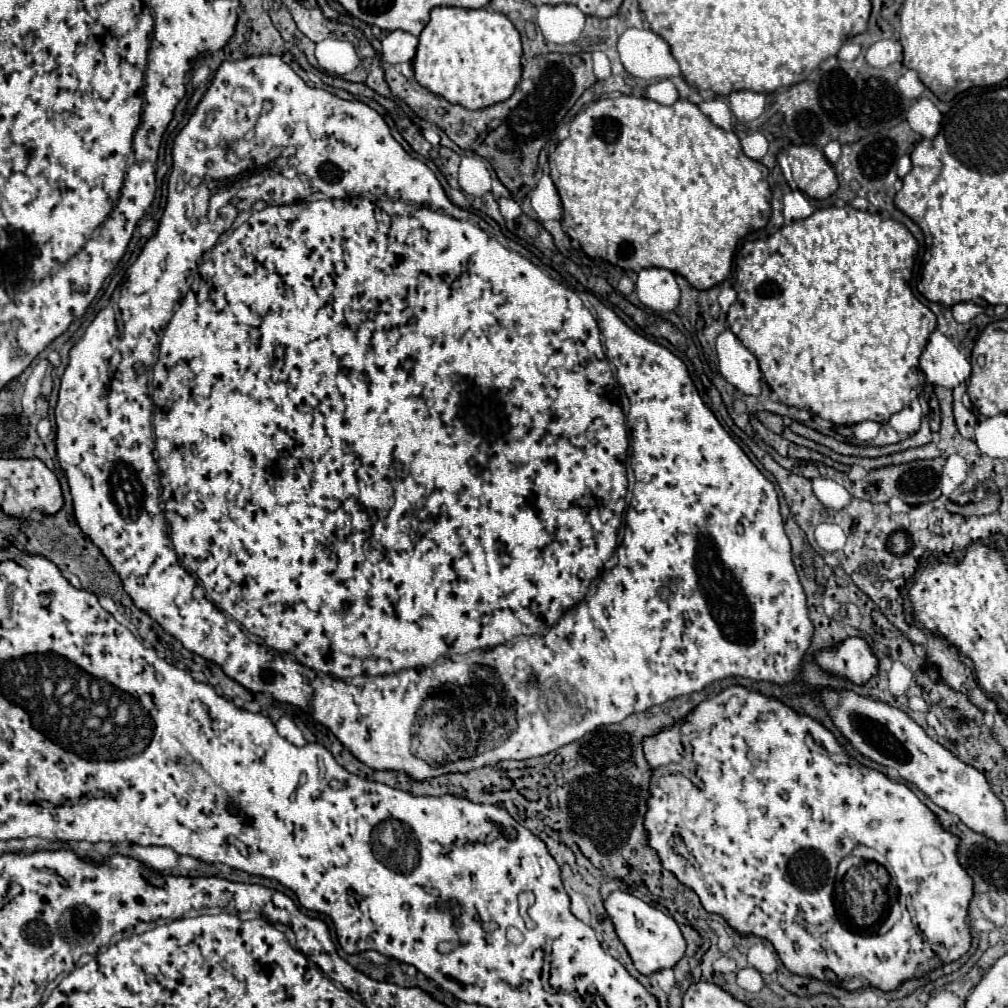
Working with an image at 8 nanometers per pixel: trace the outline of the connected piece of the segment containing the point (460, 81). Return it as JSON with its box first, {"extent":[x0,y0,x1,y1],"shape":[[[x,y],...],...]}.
{"extent":[412,8,522,110],"shape":[[[434,8],[430,14],[430,22],[418,36],[418,50],[412,66],[420,86],[428,88],[432,94],[446,98],[450,104],[460,104],[464,108],[478,110],[508,100],[512,96],[522,74],[520,58],[522,58],[520,34],[504,14],[488,8],[478,8],[478,10]]]}

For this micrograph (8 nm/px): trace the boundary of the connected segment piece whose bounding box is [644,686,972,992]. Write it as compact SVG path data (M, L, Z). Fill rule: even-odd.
M730 686L704 700L682 724L674 724L674 728L646 738L644 752L654 768L650 786L652 798L644 824L650 846L658 852L664 868L674 872L682 884L690 886L708 912L724 916L734 930L770 940L790 972L814 976L846 990L874 986L890 992L904 980L920 978L968 952L970 930L966 920L972 880L958 864L954 836L944 834L946 830L942 830L934 814L912 796L908 786L892 782L878 770L856 764L856 760L836 744L832 732L816 720L794 712L774 698L750 692L744 686ZM858 844L872 846L884 854L898 884L902 920L880 938L852 934L836 922L832 902L836 866ZM802 852L820 856L794 856Z

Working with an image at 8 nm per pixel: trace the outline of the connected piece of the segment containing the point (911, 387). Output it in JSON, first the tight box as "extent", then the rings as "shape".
{"extent":[728,204,936,426],"shape":[[[846,204],[844,208],[836,208],[836,206],[822,208],[822,210],[816,210],[810,218],[796,220],[788,226],[782,226],[768,240],[752,242],[752,252],[750,252],[750,242],[746,242],[740,248],[736,256],[736,282],[734,282],[734,290],[738,298],[728,310],[728,324],[730,324],[730,330],[738,336],[738,340],[758,358],[766,384],[778,394],[782,404],[804,408],[810,414],[816,414],[822,420],[830,420],[836,426],[858,424],[864,420],[874,420],[882,424],[882,422],[888,422],[892,414],[906,408],[918,396],[918,388],[920,388],[918,358],[926,346],[926,340],[936,330],[936,316],[930,308],[926,308],[922,302],[916,300],[904,276],[912,272],[916,252],[918,252],[918,242],[904,224],[892,218],[882,218],[880,214],[856,210],[850,204]]]}

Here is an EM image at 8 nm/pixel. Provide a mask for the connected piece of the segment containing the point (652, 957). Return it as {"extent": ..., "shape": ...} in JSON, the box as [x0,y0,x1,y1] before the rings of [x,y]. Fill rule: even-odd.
{"extent":[604,890,686,974],"shape":[[[614,890],[604,898],[604,908],[608,912],[608,918],[612,920],[612,926],[620,938],[620,942],[626,946],[634,968],[640,974],[650,974],[656,972],[660,968],[672,968],[686,950],[686,942],[682,938],[682,932],[678,928],[678,924],[666,916],[664,912],[660,912],[658,908],[642,902],[640,898],[636,898],[630,892],[622,892],[622,890]]]}

